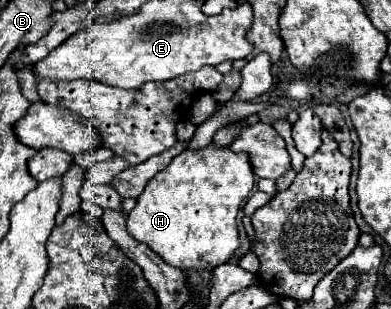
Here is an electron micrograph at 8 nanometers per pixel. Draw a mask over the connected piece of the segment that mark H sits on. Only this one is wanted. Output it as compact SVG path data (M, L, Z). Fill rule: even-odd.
M213 143L201 151L183 151L171 165L157 173L137 197L137 205L127 213L127 231L139 243L145 243L153 253L157 253L165 263L187 271L213 269L227 263L239 249L237 233L237 213L243 201L247 201L251 189L255 187L255 175L249 157L243 153L233 153L229 147L215 147Z

